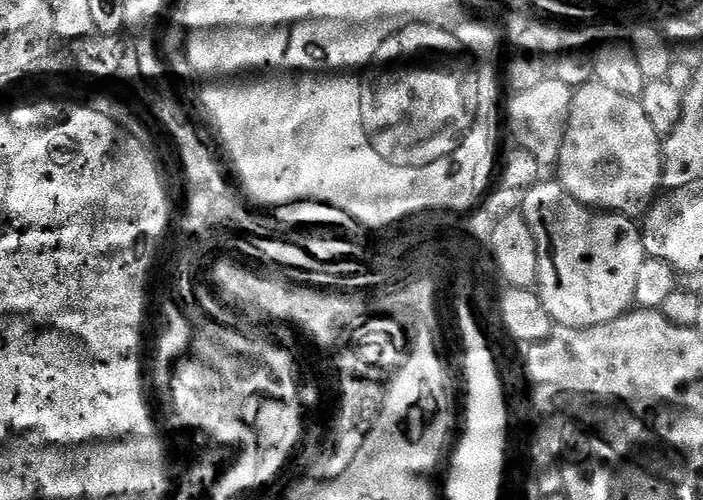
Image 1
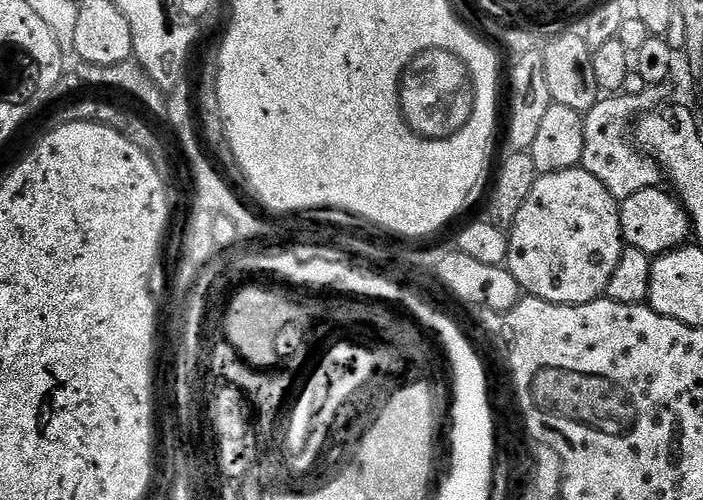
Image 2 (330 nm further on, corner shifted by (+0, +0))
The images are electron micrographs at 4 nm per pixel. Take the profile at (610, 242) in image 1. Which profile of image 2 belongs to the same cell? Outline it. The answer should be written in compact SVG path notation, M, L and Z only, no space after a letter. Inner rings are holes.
M584 167L537 175L530 198L508 232L506 267L527 295L551 304L578 306L607 293L610 274L625 250L620 204Z

